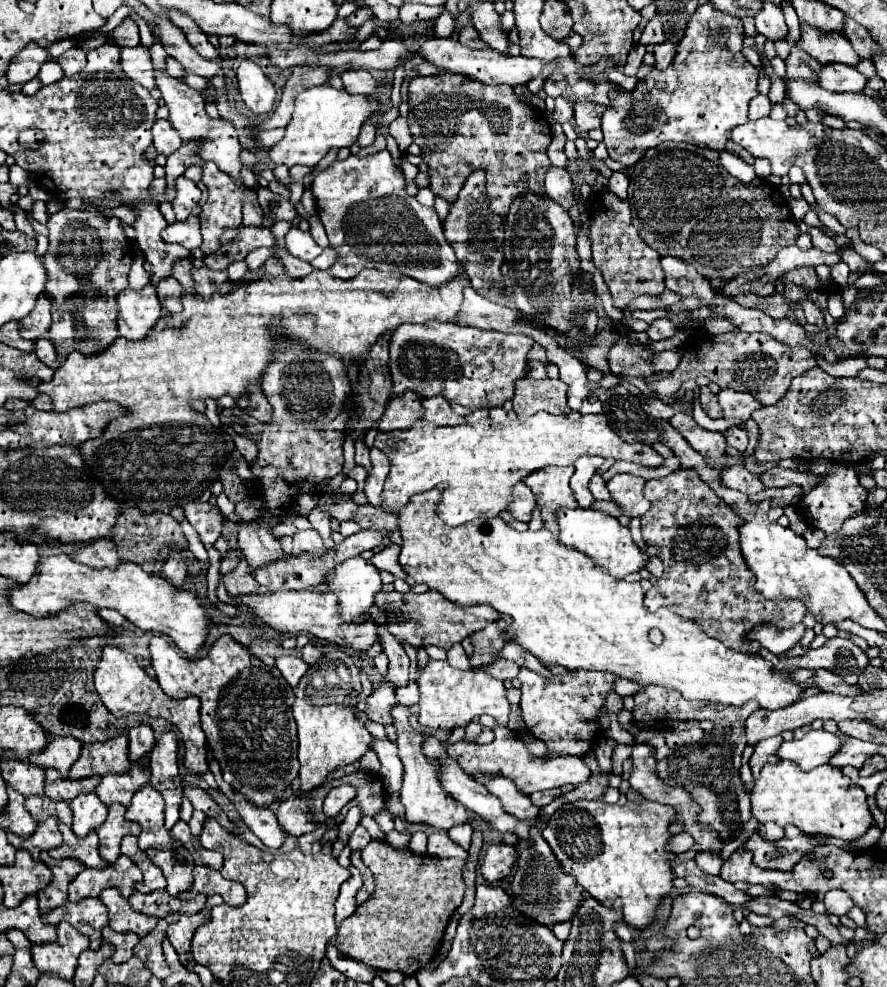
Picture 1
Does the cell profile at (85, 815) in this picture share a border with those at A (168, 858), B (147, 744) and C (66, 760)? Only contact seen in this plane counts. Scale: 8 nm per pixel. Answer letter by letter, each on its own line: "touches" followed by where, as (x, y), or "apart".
A: apart
B: apart
C: apart

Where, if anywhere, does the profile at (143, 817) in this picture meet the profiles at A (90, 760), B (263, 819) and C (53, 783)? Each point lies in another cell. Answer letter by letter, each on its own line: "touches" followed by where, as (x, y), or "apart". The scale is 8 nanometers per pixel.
A: apart
B: apart
C: apart

